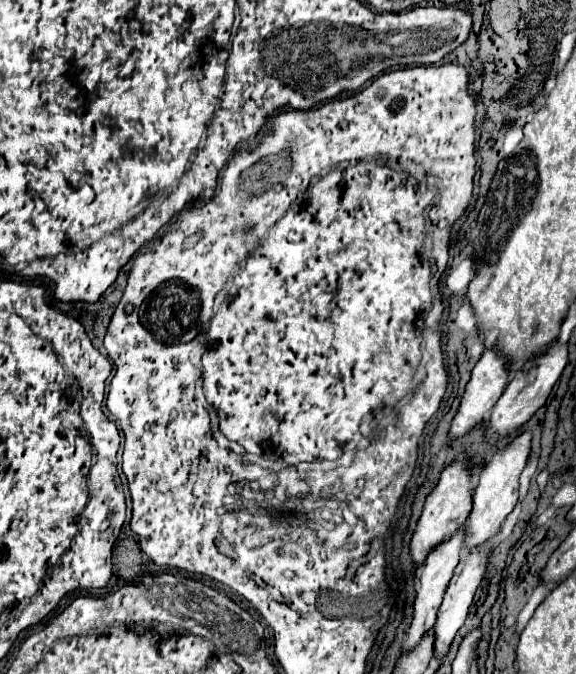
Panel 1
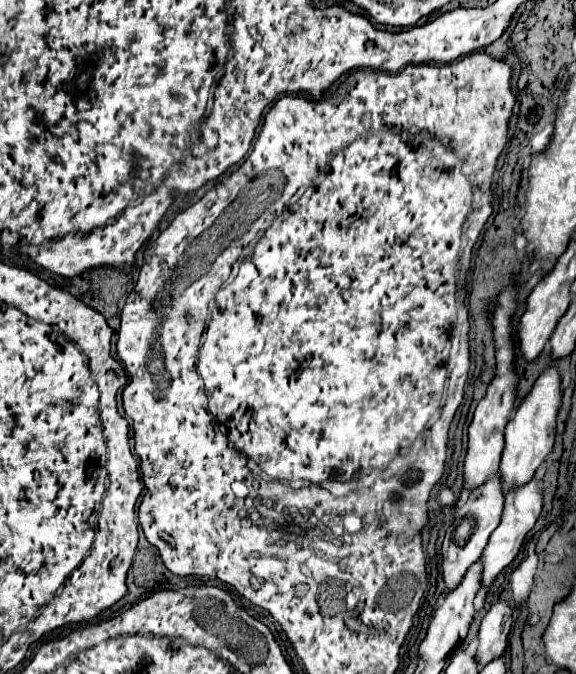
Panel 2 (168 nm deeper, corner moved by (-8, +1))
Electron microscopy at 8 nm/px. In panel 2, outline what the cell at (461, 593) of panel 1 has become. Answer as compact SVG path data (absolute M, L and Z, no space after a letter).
M531 480L529 484L521 486L521 488L515 488L515 490L509 490L505 494L505 506L503 506L503 514L501 514L501 522L499 526L493 530L493 534L489 536L489 542L483 550L483 556L481 556L481 566L483 566L483 572L481 572L481 588L489 588L493 584L493 580L497 578L497 574L509 566L513 562L513 558L517 556L517 552L521 550L521 544L527 536L527 532L535 526L539 514L541 514L541 504L543 504L543 496L541 496L541 484L537 484L535 480Z

